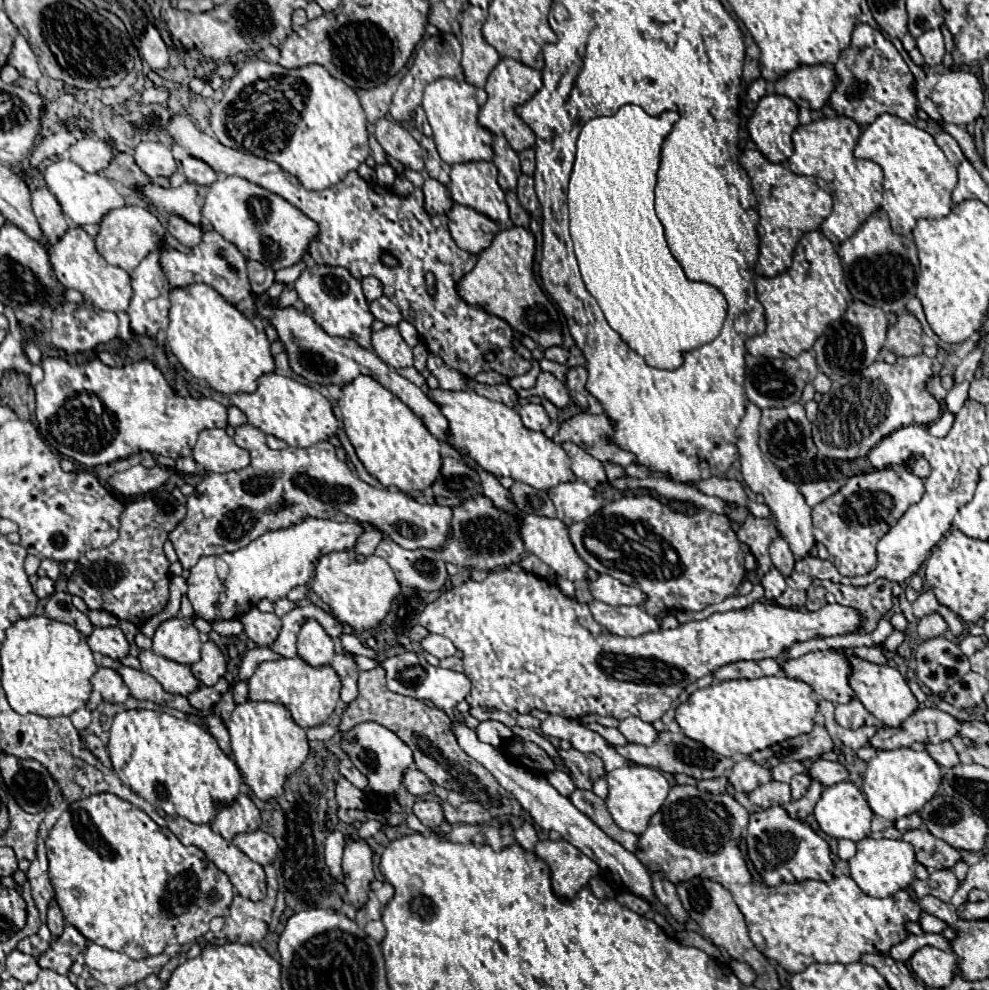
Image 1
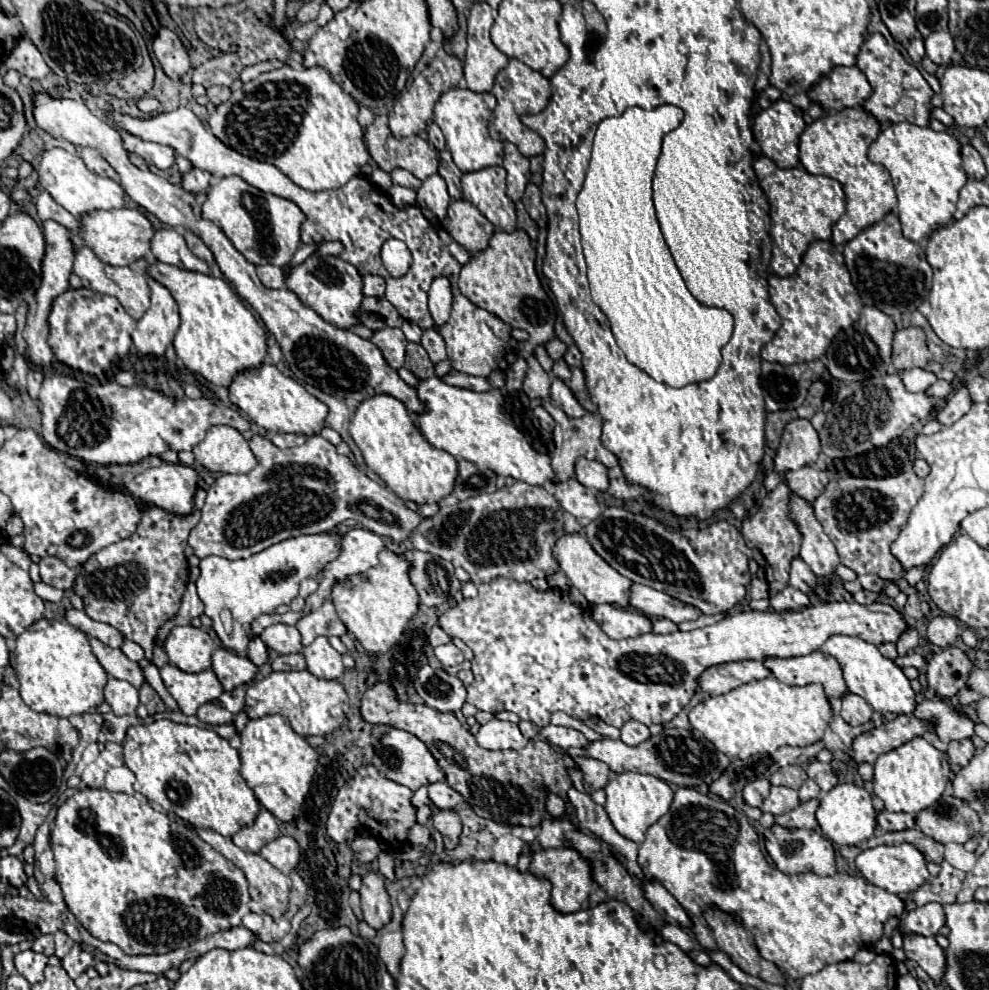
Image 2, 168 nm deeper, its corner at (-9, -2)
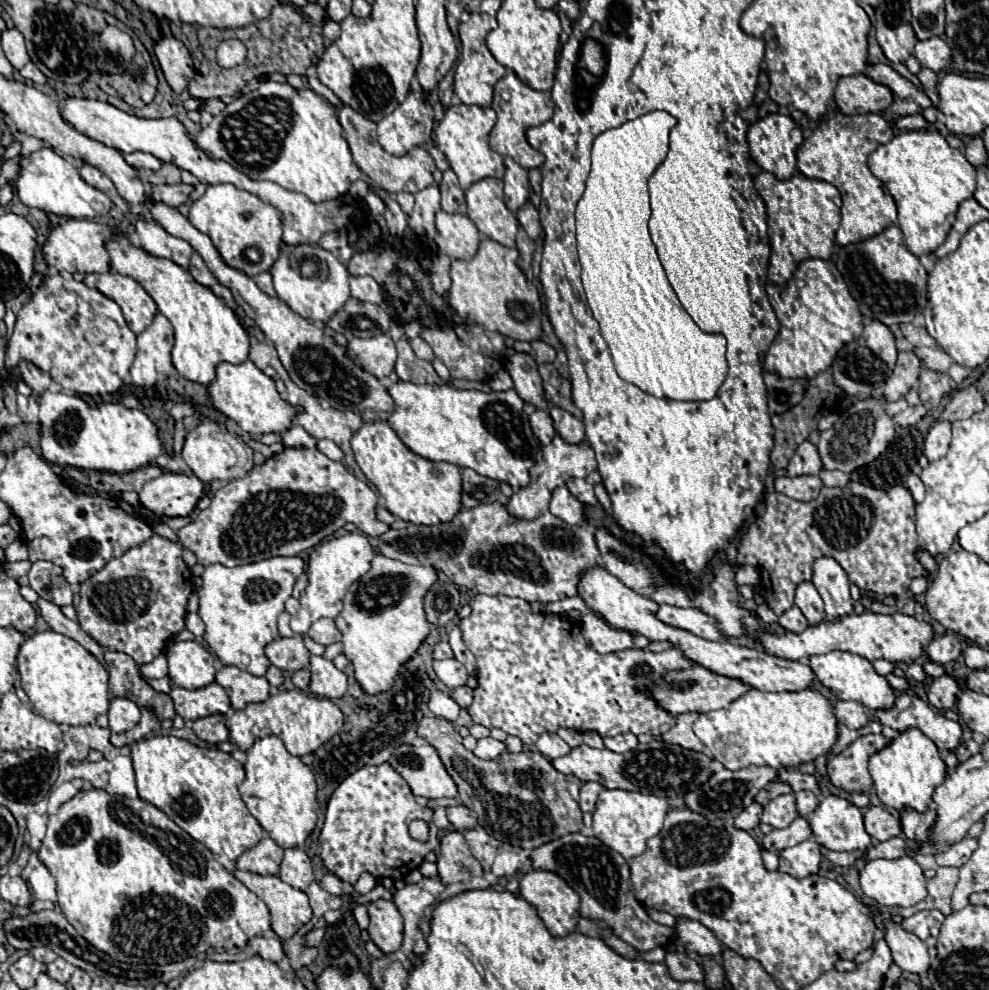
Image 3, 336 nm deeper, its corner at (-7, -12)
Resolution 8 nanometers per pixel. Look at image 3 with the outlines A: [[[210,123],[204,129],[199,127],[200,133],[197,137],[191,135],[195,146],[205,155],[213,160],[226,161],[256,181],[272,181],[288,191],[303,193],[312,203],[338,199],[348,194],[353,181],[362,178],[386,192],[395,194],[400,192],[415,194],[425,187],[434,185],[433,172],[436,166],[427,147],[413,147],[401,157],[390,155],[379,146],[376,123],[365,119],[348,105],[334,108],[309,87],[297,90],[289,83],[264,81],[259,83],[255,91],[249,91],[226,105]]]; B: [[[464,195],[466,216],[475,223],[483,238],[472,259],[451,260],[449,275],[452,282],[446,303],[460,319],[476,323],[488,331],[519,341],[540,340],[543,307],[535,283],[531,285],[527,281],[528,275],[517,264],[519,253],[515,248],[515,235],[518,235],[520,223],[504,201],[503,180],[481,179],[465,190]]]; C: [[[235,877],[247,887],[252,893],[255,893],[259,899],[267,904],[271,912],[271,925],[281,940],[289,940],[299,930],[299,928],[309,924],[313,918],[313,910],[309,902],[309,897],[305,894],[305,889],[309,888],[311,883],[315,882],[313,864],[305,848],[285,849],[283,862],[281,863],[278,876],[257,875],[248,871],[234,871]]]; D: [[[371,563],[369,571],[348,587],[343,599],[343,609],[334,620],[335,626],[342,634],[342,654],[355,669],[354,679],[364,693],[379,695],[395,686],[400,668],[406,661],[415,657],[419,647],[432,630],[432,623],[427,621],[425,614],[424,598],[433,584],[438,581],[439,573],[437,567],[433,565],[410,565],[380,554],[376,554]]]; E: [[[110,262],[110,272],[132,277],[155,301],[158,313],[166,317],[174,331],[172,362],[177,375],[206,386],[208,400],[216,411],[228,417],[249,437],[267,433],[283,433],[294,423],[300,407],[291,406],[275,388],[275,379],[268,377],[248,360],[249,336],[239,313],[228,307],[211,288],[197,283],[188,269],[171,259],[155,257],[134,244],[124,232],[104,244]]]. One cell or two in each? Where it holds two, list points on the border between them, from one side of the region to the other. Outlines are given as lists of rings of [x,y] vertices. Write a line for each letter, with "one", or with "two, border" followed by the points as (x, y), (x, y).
A: two, border (335, 108), (336, 119), (342, 128), (342, 136), (348, 144), (352, 162), (365, 177)
B: two, border (483, 237), (492, 238), (505, 246), (514, 248)
C: two, border (278, 875), (284, 882), (304, 891)
D: one
E: two, border (247, 360), (235, 363), (224, 360), (219, 362), (215, 368), (214, 378), (205, 385)

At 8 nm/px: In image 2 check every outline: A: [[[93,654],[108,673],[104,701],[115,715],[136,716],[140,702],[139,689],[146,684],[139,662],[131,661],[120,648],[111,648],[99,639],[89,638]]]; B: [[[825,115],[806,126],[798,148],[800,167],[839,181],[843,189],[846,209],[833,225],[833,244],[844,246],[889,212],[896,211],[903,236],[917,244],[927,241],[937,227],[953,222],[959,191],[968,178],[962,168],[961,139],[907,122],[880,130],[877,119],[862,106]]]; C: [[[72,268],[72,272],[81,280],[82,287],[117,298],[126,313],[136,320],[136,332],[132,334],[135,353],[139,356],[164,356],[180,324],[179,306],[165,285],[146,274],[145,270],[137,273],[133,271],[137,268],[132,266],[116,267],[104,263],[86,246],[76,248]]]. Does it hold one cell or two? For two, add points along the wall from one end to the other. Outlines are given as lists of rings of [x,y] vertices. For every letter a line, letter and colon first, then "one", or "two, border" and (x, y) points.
A: two, border (108, 676), (111, 675), (121, 680), (126, 680), (138, 689)
B: two, border (880, 130), (868, 146), (867, 156), (880, 164), (890, 175), (897, 200), (896, 211)
C: two, border (146, 274), (146, 283), (149, 289), (149, 305), (136, 320)

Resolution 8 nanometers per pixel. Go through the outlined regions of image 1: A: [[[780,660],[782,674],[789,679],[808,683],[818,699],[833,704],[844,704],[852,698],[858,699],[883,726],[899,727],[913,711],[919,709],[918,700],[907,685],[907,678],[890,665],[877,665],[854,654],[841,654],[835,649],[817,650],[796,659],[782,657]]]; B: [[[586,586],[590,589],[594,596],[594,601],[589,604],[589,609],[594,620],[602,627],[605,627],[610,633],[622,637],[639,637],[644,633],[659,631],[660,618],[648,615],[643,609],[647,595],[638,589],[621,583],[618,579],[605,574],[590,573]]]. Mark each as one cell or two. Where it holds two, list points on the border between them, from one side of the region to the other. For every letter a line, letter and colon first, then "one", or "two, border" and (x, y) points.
A: two, border (846, 655), (845, 659), (849, 664), (847, 683), (854, 697)
B: two, border (594, 599), (596, 598), (612, 605), (635, 605), (642, 607)

